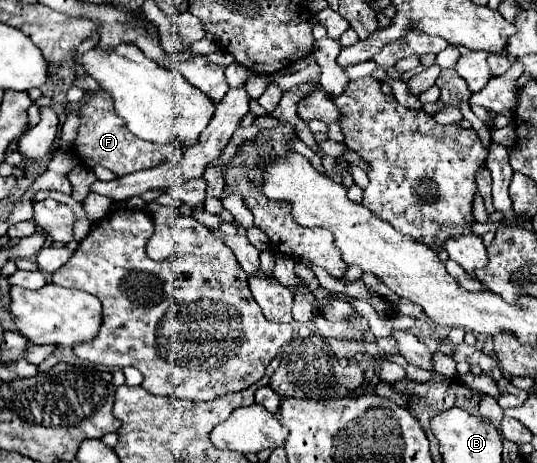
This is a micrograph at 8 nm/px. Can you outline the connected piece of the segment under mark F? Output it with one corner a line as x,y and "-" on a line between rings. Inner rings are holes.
93,91
93,95
85,101
85,105
81,105
79,119
81,119
81,125
77,129
77,139
73,141
73,153
77,153
77,157
87,167
101,165
105,169
111,169
115,175
123,177
133,171
143,171
143,169
151,169
159,165
161,161
159,145
143,141
135,137
133,133
129,133
123,121
115,115
113,101
111,97
107,97
107,93

